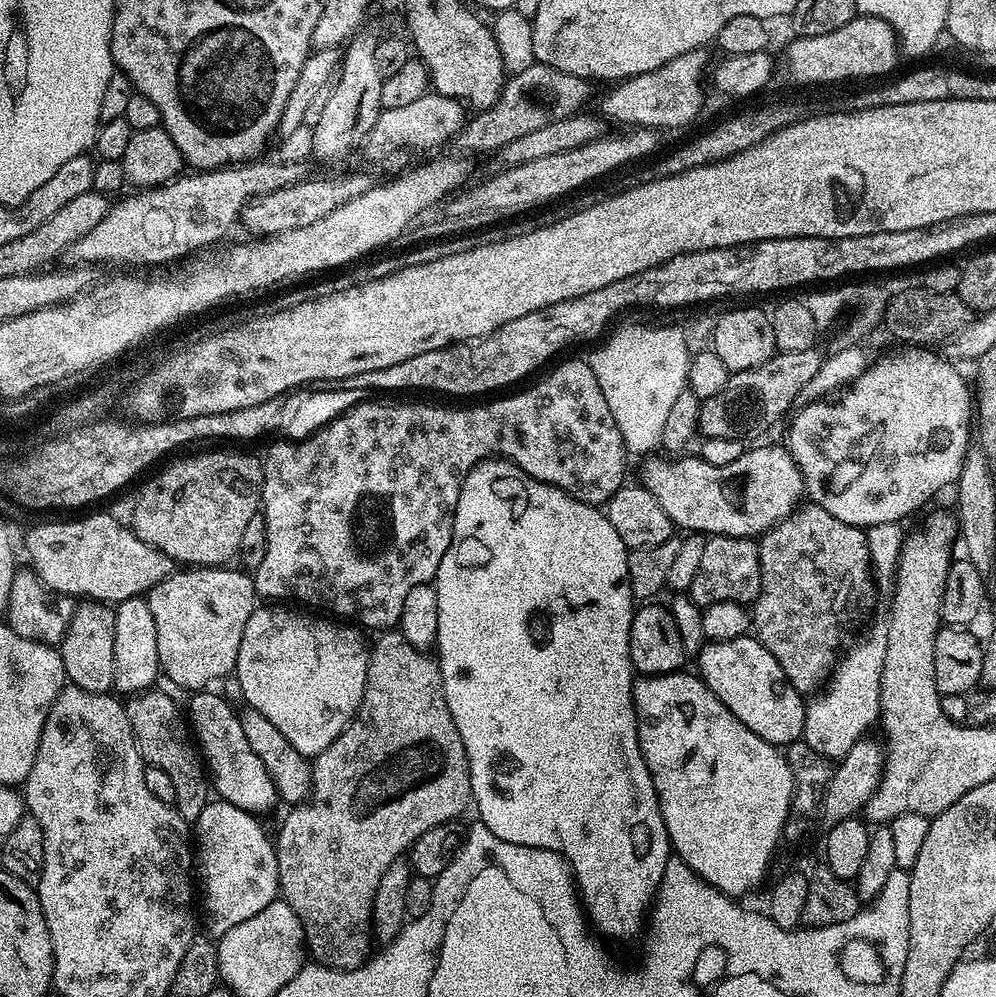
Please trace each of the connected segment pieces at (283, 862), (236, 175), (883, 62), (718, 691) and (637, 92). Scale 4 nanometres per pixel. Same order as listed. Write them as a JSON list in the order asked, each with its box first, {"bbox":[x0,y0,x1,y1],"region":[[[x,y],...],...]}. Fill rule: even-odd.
[{"bbox":[274,630,472,972],"region":[[[384,630],[377,636],[380,637],[377,638],[376,644],[374,640],[368,654],[368,673],[364,687],[364,700],[360,703],[360,708],[356,711],[352,721],[342,730],[342,734],[334,738],[332,745],[322,750],[322,754],[318,754],[311,761],[312,790],[303,802],[295,805],[289,811],[292,813],[281,822],[280,834],[274,838],[278,874],[280,875],[279,895],[290,906],[290,910],[298,914],[304,931],[304,942],[311,959],[324,968],[336,968],[339,972],[353,972],[355,968],[362,967],[373,951],[372,907],[374,906],[374,894],[378,890],[382,874],[386,874],[386,866],[390,866],[390,862],[401,859],[411,849],[412,843],[422,834],[426,834],[426,830],[460,818],[456,816],[462,815],[464,807],[467,804],[469,807],[472,800],[466,746],[446,706],[444,679],[440,673],[439,663],[433,657],[431,660],[427,651],[412,646],[399,630]]]},{"bbox":[66,158,306,266],"region":[[[257,158],[251,162],[245,162],[239,166],[229,166],[226,168],[217,168],[215,170],[200,170],[195,174],[181,174],[175,180],[156,187],[151,190],[143,191],[141,194],[132,194],[126,200],[120,200],[109,207],[106,218],[102,218],[102,222],[98,222],[98,226],[94,226],[94,230],[90,230],[90,234],[82,234],[82,238],[78,238],[78,242],[74,242],[72,247],[68,249],[66,256],[73,265],[76,266],[93,266],[92,264],[168,264],[171,260],[176,260],[179,256],[191,257],[193,254],[199,253],[207,244],[212,244],[215,240],[220,240],[234,225],[239,221],[241,210],[248,205],[248,201],[254,199],[256,196],[262,194],[270,194],[274,190],[282,190],[291,184],[297,184],[300,180],[305,179],[306,172],[304,172],[305,165],[303,163],[285,163],[279,159],[264,160],[265,158]]]},{"bbox":[784,15,898,84],"region":[[[856,15],[846,26],[834,30],[834,34],[818,34],[817,36],[796,36],[788,44],[784,52],[784,60],[788,63],[788,72],[800,84],[836,84],[839,80],[860,80],[863,76],[884,76],[896,64],[898,41],[896,32],[886,21],[876,16]]]},{"bbox":[698,635,805,746],"region":[[[755,635],[705,643],[698,653],[698,659],[698,675],[705,686],[751,732],[777,746],[787,746],[803,737],[805,697],[785,680],[782,666],[778,666],[774,654],[770,654],[770,650],[766,650]]]},{"bbox":[599,50,709,128],"region":[[[697,50],[687,52],[662,66],[658,70],[650,70],[646,74],[631,76],[628,80],[619,81],[600,100],[599,115],[605,121],[613,120],[616,124],[628,124],[624,126],[635,126],[636,128],[684,128],[700,112],[700,107],[704,104],[704,88],[706,92],[706,73],[709,71],[707,51]]]}]

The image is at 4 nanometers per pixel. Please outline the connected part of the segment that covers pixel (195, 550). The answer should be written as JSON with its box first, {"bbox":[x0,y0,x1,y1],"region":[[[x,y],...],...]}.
{"bbox":[130,452,264,566],"region":[[[204,452],[201,456],[188,456],[185,460],[176,460],[173,464],[165,463],[160,473],[153,480],[145,479],[143,481],[144,489],[136,496],[136,505],[132,508],[132,521],[130,527],[132,532],[142,542],[146,542],[150,546],[154,546],[158,550],[162,550],[162,554],[166,554],[170,559],[175,560],[180,566],[224,566],[229,563],[228,560],[237,555],[242,542],[242,534],[246,530],[246,526],[250,523],[250,518],[254,518],[262,508],[260,499],[260,491],[264,485],[264,470],[259,459],[256,460],[252,456],[243,456],[240,452]]]}

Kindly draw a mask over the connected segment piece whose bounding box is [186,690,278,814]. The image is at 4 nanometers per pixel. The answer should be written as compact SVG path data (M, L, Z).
M196 690L191 696L188 708L186 704L186 719L202 753L215 795L253 814L266 811L272 803L277 803L276 787L262 758L250 750L250 742L246 742L246 734L242 734L237 709L232 709L223 695L215 696L212 690Z

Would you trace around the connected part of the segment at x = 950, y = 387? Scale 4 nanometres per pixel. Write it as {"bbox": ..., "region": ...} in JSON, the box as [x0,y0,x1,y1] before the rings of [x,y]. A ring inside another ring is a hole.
{"bbox":[810,346,974,529],"region":[[[904,346],[901,352],[892,352],[889,356],[881,358],[877,364],[869,363],[867,368],[855,381],[849,384],[846,391],[839,397],[840,406],[834,406],[832,410],[832,422],[836,422],[836,426],[840,426],[840,438],[844,438],[844,458],[848,456],[848,444],[846,442],[854,442],[854,448],[860,448],[860,456],[854,458],[856,466],[844,466],[842,476],[836,476],[836,480],[828,480],[832,484],[816,484],[814,480],[814,495],[810,497],[811,503],[817,504],[822,510],[826,510],[830,514],[834,514],[834,518],[838,518],[847,524],[855,524],[858,528],[867,529],[874,524],[892,523],[903,521],[903,516],[908,516],[911,512],[916,512],[920,508],[920,504],[924,504],[931,498],[935,492],[940,492],[944,487],[951,485],[960,477],[960,471],[964,465],[966,454],[970,451],[968,444],[968,432],[970,436],[970,427],[974,422],[974,398],[970,393],[970,384],[964,381],[964,376],[955,368],[951,359],[945,358],[943,355],[935,356],[935,351],[929,350],[927,347]]]}

